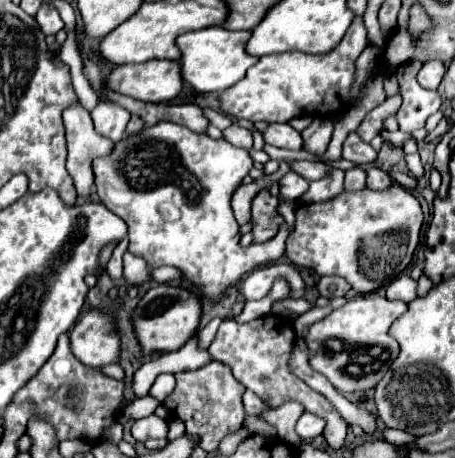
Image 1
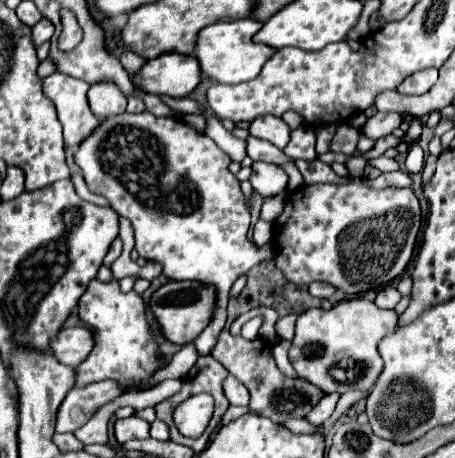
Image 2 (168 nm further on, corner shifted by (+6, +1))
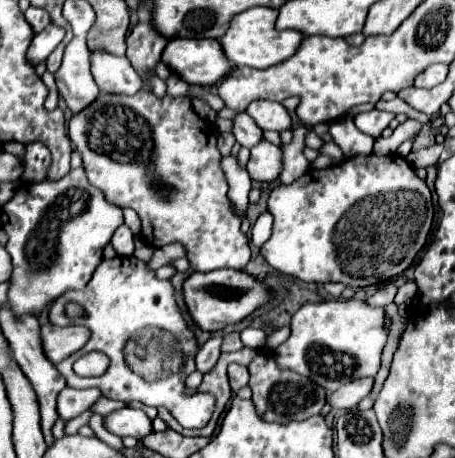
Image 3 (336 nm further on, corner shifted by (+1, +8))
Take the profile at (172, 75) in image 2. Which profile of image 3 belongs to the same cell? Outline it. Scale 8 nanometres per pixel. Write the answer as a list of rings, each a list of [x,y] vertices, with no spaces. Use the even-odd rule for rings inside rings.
[[[173,38],[165,46],[161,60],[187,84],[211,86],[231,72],[219,40],[213,38]]]

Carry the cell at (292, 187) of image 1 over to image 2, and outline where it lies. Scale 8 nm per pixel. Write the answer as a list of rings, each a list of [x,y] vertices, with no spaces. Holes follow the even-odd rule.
[[[254,163],[252,169],[254,173],[250,177],[250,183],[262,197],[274,197],[286,191],[288,175],[282,167],[272,163]]]

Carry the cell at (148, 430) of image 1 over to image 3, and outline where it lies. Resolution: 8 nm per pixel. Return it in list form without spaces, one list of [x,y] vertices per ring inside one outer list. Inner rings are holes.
[[[121,408],[103,418],[103,426],[117,436],[133,436],[137,440],[145,438],[151,432],[151,420],[143,410]]]

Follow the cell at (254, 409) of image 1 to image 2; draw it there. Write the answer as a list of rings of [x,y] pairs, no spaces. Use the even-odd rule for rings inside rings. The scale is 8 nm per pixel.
[[[228,375],[224,381],[224,395],[228,397],[230,405],[248,405],[248,401],[250,401],[248,389],[232,375]]]

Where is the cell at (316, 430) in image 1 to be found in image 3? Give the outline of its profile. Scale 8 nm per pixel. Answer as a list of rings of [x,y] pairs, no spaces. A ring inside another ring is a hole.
[[[361,378],[361,380],[353,380],[345,386],[341,386],[337,392],[333,392],[329,396],[329,402],[333,408],[355,408],[365,396],[369,396],[369,392],[373,390],[375,378]]]

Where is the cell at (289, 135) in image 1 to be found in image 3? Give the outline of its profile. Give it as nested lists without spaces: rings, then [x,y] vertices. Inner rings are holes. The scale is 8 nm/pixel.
[[[257,100],[247,106],[247,114],[257,122],[261,130],[287,130],[291,128],[291,118],[283,104],[269,102],[269,100]]]

